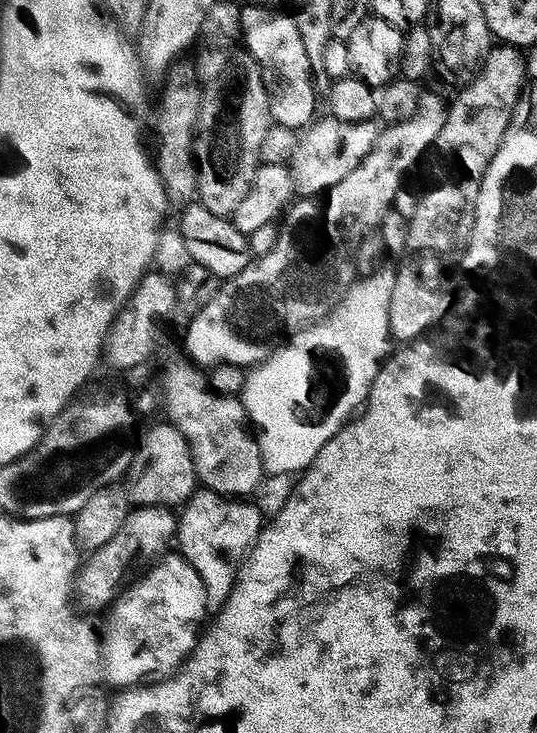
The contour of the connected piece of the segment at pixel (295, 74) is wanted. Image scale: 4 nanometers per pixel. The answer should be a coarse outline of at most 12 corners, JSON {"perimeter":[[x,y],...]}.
{"perimeter":[[245,7],[247,55],[264,71],[273,121],[318,116],[295,15]]}

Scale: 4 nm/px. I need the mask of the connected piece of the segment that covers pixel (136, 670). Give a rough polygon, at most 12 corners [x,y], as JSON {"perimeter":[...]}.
{"perimeter":[[165,555],[107,613],[116,690],[176,675],[210,616],[202,578]]}

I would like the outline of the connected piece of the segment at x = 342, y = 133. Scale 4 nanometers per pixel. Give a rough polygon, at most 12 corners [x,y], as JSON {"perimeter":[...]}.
{"perimeter":[[319,119],[301,135],[292,181],[320,198],[374,150],[382,128]]}

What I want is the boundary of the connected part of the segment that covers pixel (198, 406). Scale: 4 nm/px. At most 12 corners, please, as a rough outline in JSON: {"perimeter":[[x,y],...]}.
{"perimeter":[[190,362],[164,372],[167,423],[197,481],[252,498],[266,480],[243,403]]}

